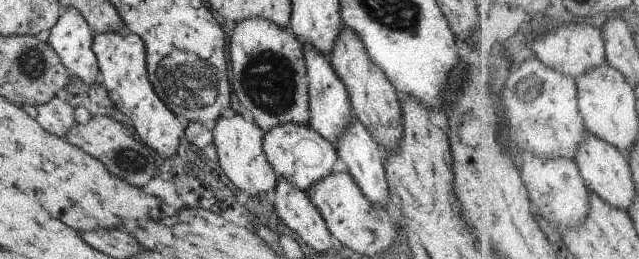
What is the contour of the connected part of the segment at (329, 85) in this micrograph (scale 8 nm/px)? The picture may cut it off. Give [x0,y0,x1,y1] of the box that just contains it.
[303,42,352,148]

